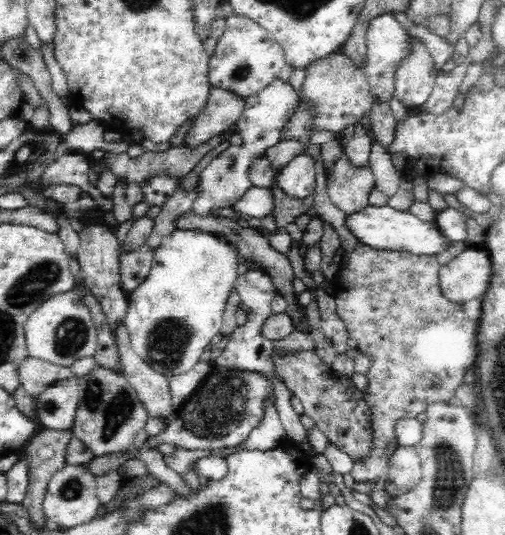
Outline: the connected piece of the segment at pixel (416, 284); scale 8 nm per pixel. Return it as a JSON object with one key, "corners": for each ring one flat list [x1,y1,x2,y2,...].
{"corners":[[359,243,359,245,347,254,347,259,341,267,341,273,337,279,330,283,331,295,335,299,335,308,337,314,342,319,348,331,348,337,354,338,357,341,357,350,370,357,370,369,366,371,368,379,368,389,363,392,365,402,368,404,371,413,371,449,363,458,356,458,351,469,351,475,356,483,362,481,375,481,375,488,370,493,370,498,376,507,381,507,386,511,390,511,390,504,394,503,395,497,386,490,386,483,388,483,389,461,393,453,396,452,399,445,397,444,396,423,402,419,414,419,418,413,424,413,430,404,438,402,449,402,455,396,456,388,462,384,462,377,464,373,474,365,476,361,476,347,478,345,476,335,476,323,472,323,466,315,462,305,456,305,456,302,446,299,441,294,441,286,439,285,439,269,440,263,434,256,414,256,408,252,398,252,389,250,376,250,370,248,368,245]]}

